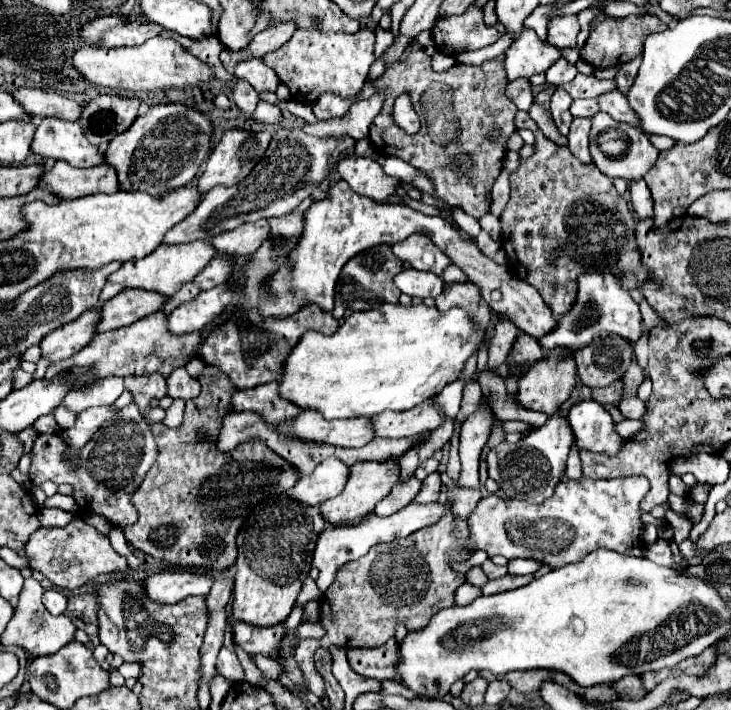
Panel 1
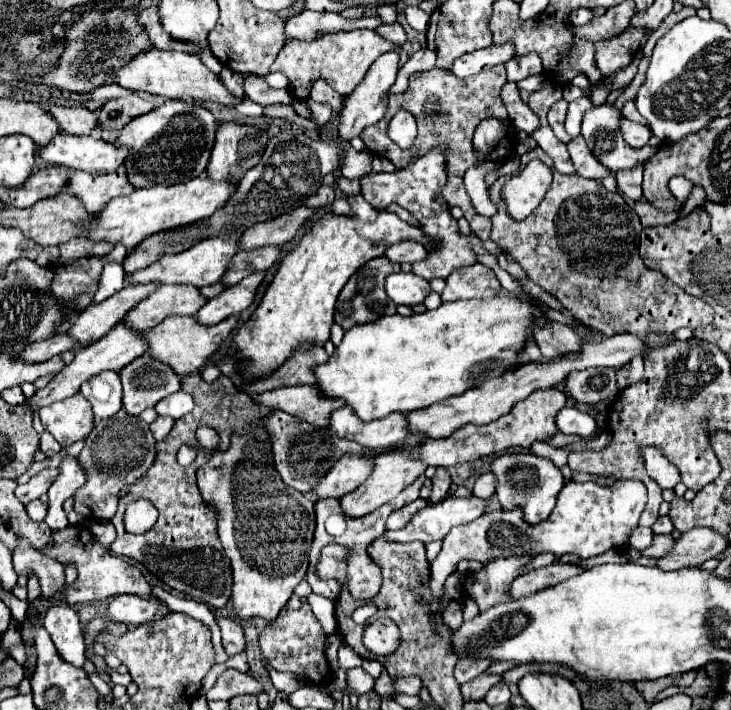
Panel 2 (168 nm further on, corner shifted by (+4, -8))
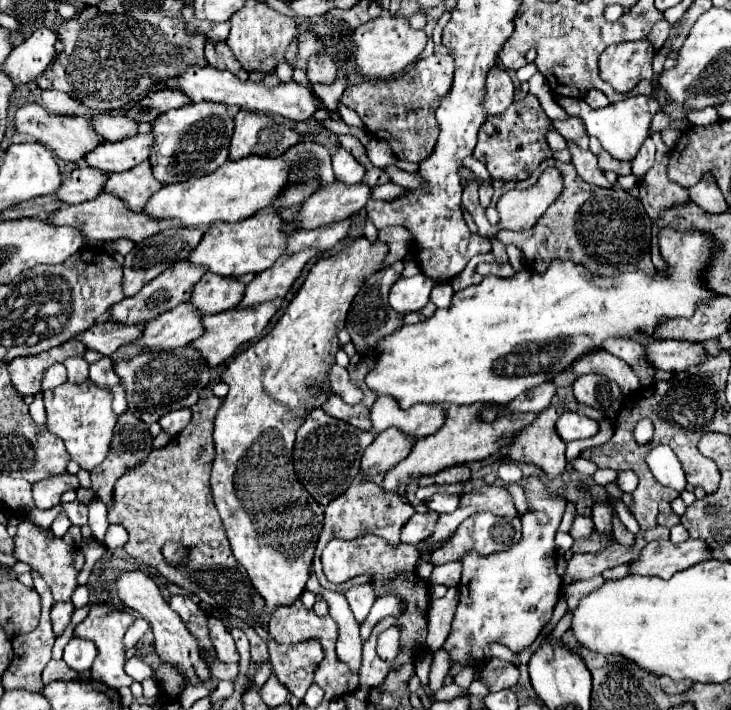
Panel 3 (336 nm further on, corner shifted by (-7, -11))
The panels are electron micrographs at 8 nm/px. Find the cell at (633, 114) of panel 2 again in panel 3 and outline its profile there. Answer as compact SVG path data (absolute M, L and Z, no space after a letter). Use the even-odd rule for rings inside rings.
M654 132L652 140L656 144L656 162L644 176L640 184L640 202L652 220L660 218L660 212L672 206L684 206L690 202L688 188L678 186L668 180L666 164L668 164L668 146L662 142L662 134Z

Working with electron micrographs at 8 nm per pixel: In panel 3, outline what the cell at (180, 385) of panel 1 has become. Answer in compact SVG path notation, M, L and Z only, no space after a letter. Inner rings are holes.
M188 408L184 410L176 410L176 412L168 412L166 416L160 418L160 426L170 434L170 436L176 436L180 434L192 420L192 412Z

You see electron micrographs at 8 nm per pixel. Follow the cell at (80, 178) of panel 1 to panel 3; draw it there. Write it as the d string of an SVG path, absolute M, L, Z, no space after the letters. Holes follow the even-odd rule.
M142 162L132 170L120 174L108 174L102 192L114 194L128 206L128 210L140 212L148 202L148 196L152 196L160 188L162 184L152 176L150 162Z

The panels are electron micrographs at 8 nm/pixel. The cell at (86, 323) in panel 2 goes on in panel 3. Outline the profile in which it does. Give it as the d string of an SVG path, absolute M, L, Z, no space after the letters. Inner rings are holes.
M176 262L176 266L168 268L166 272L162 272L160 276L156 276L154 280L150 280L138 294L120 300L118 304L114 304L110 308L110 318L108 322L120 322L120 324L142 324L152 320L154 316L166 312L168 308L174 308L176 304L182 304L188 300L190 296L190 288L206 274L204 268L192 268L186 262Z

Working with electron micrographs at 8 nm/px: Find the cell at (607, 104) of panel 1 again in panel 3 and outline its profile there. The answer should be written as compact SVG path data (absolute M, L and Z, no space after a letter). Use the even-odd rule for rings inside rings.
M646 138L640 152L632 160L632 174L642 176L652 168L652 164L654 164L654 142L652 142L652 138Z

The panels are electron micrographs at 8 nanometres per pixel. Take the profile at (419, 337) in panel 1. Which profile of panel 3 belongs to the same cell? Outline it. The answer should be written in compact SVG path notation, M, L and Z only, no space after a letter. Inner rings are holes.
M662 230L660 252L668 264L668 272L658 272L656 276L626 272L620 278L602 280L594 278L584 266L562 260L554 260L544 274L522 270L504 280L486 276L478 286L456 292L452 304L448 308L438 308L432 318L404 324L396 332L384 336L384 340L374 346L376 362L364 382L378 396L392 396L402 410L414 404L506 404L528 388L552 380L558 372L572 366L578 356L602 348L608 336L638 338L640 328L644 336L648 336L656 320L676 316L690 318L700 300L714 296L700 280L708 256L714 254L712 240L706 234Z

